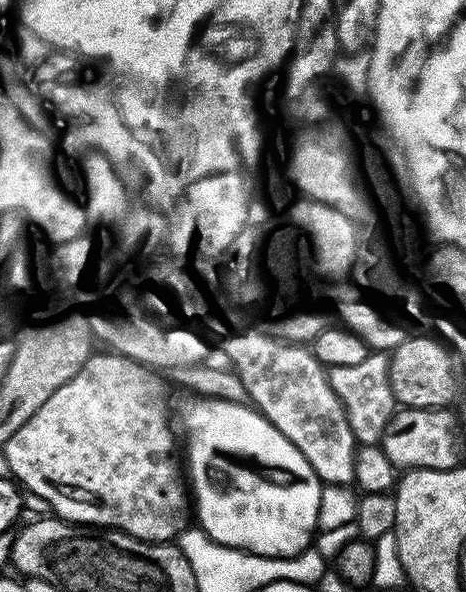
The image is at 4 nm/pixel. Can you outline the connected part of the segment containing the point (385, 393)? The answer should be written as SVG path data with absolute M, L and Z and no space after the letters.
M368 354L357 366L336 366L329 369L328 383L346 412L348 426L354 431L359 445L374 446L379 443L387 421L396 410L396 403L389 386L387 357L382 354Z

